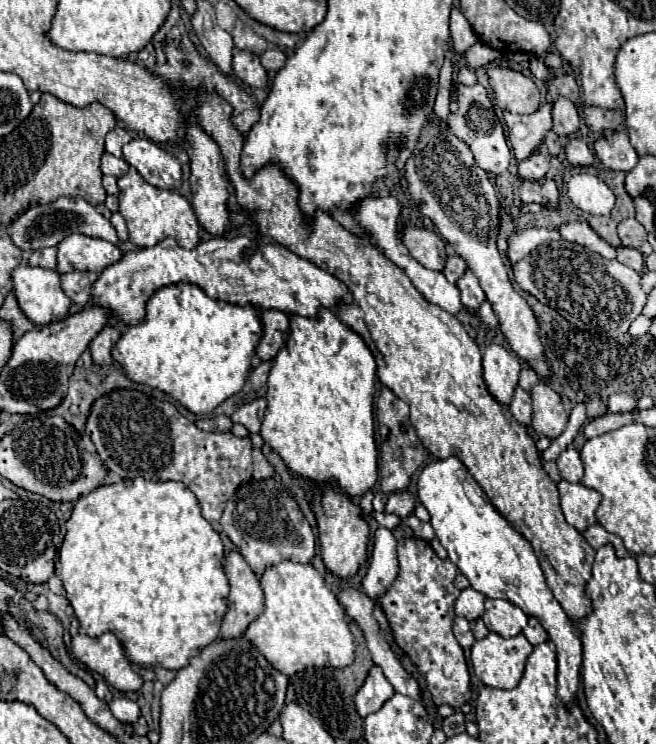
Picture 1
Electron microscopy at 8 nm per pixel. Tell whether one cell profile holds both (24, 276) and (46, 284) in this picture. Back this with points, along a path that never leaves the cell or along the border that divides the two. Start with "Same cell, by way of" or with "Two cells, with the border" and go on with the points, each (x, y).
Same cell, by way of (35, 282)

